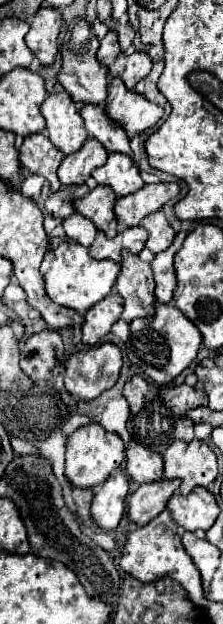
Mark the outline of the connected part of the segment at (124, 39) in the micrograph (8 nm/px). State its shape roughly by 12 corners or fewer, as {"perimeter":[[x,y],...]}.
{"perimeter":[[111,19],[109,29],[117,31],[119,45],[131,45],[135,29],[129,23]]}

